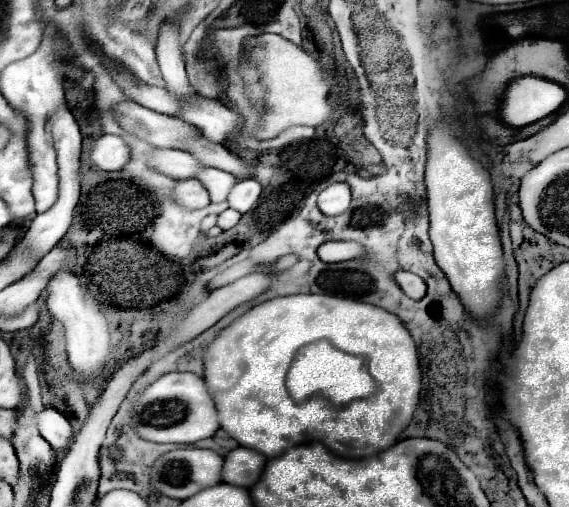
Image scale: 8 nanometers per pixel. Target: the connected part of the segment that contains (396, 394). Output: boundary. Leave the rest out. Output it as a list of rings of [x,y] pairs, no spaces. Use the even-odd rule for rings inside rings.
[[[329,294],[279,296],[253,306],[251,310],[235,318],[227,328],[223,328],[219,336],[209,344],[209,348],[203,354],[203,366],[205,366],[203,378],[207,380],[207,390],[215,400],[219,426],[233,440],[237,440],[239,446],[257,450],[267,458],[275,458],[291,446],[305,444],[305,440],[307,442],[317,440],[341,458],[365,458],[377,454],[393,446],[399,434],[409,426],[421,390],[417,350],[403,322],[395,314],[377,308],[373,304],[365,304],[353,298],[329,296]],[[317,340],[329,340],[331,344],[335,344],[335,348],[343,352],[367,356],[369,372],[377,382],[375,396],[369,396],[367,400],[353,400],[351,404],[347,404],[347,408],[339,408],[339,410],[331,408],[331,404],[327,404],[323,396],[311,396],[311,400],[303,400],[303,404],[295,404],[295,400],[291,400],[285,386],[287,368],[291,366],[291,360],[295,358],[295,352],[301,346],[307,346]]]

